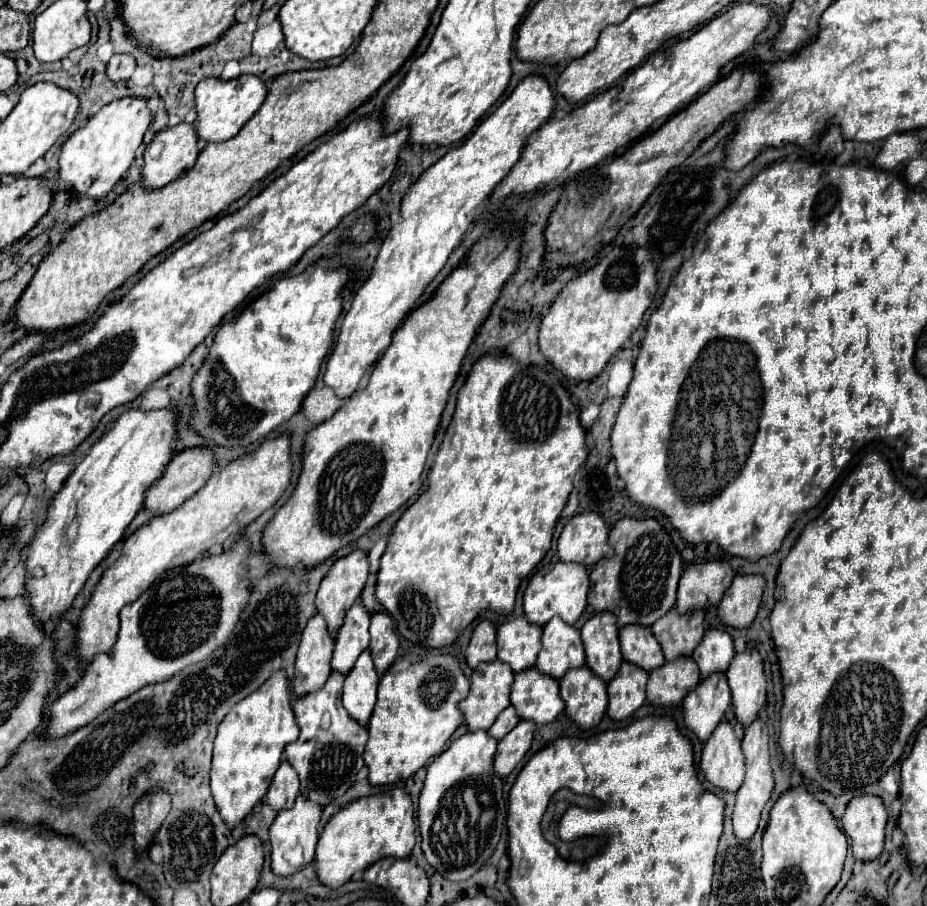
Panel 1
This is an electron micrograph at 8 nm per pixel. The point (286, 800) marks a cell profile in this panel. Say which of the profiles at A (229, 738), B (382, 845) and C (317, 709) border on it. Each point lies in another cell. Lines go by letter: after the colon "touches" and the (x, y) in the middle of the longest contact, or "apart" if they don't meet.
A: touches (272, 780)
B: apart
C: touches (296, 774)

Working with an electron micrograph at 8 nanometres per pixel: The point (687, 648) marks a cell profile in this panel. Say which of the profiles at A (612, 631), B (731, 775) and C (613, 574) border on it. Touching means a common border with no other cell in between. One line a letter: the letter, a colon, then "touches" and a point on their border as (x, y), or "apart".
A: apart
B: apart
C: touches (662, 617)

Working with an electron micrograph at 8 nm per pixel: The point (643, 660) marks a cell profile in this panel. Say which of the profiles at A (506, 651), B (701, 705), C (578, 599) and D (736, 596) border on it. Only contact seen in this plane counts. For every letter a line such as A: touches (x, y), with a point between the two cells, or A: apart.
A: apart
B: apart
C: apart
D: apart

